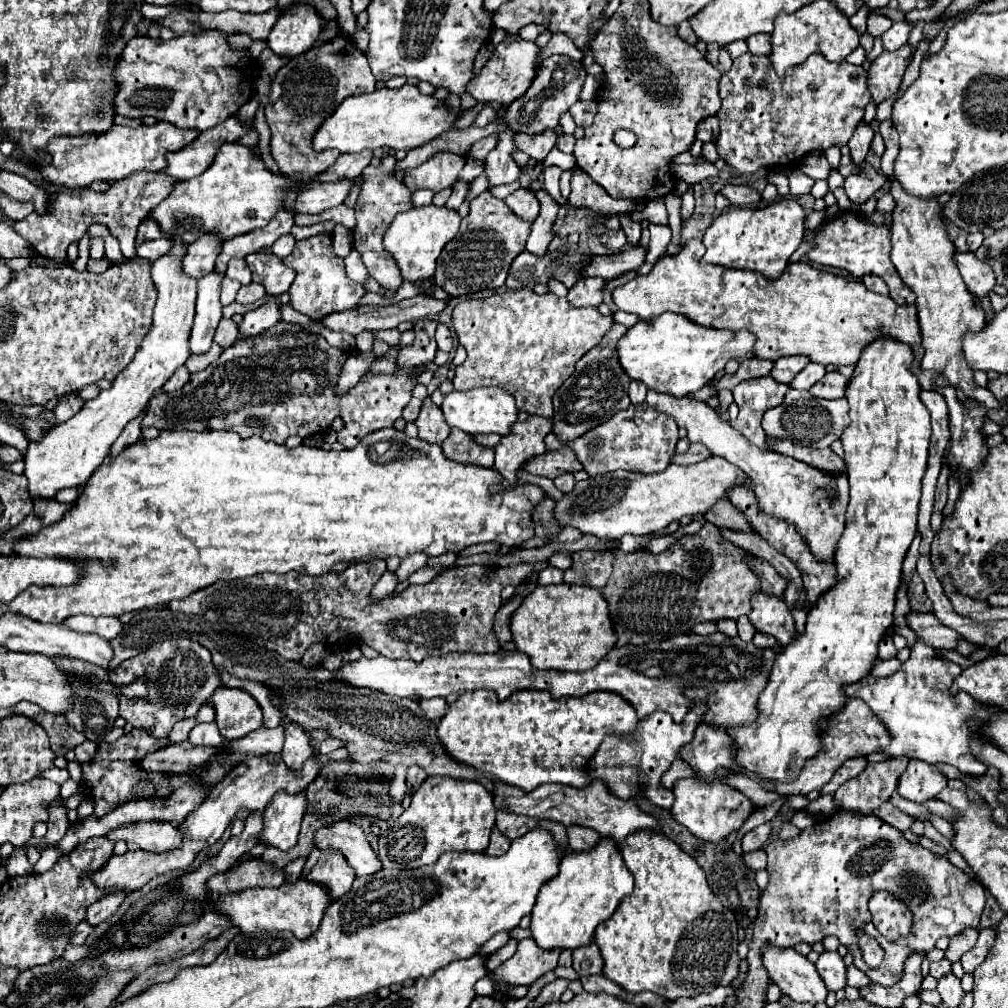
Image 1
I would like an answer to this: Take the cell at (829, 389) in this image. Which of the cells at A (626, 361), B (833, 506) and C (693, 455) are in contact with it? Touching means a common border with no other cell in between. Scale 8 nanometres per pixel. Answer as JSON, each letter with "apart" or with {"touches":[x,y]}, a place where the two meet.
{"A":"apart","B":"apart","C":"apart"}

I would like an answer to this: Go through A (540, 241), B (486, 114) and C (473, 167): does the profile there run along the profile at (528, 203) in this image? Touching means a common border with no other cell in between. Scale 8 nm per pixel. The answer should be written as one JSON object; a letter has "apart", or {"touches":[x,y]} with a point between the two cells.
{"A":{"touches":[539,205]},"B":"apart","C":"apart"}

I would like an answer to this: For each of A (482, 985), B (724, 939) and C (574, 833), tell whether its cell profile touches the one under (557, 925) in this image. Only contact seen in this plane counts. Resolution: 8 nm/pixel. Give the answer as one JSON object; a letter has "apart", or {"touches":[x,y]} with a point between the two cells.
{"A":"apart","B":{"touches":[625,897]},"C":{"touches":[585,850]}}

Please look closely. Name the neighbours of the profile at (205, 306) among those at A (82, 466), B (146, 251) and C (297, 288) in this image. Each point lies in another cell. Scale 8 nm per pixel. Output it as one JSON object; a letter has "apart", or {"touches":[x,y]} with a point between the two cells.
{"A":{"touches":[193,317]},"B":"apart","C":"apart"}

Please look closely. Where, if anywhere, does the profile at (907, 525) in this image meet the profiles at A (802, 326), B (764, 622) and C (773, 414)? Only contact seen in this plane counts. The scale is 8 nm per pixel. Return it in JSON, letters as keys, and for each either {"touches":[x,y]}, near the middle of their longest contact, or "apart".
{"A":{"touches":[898,341]},"B":{"touches":[789,643]},"C":{"touches":[847,414]}}

